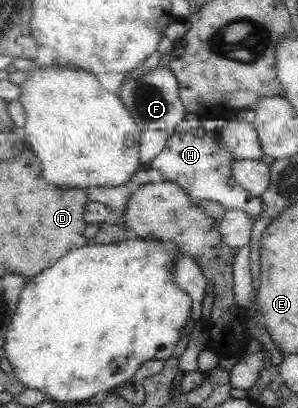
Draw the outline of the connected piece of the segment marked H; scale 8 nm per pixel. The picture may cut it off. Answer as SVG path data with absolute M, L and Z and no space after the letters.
M198 128L198 130L187 131L183 134L178 132L170 136L164 150L152 160L152 163L150 163L147 168L162 172L164 181L176 183L176 185L182 187L191 198L216 202L220 204L222 208L225 208L225 210L232 210L232 208L243 210L255 219L256 216L260 214L260 211L263 210L264 205L260 197L252 196L252 194L248 193L240 184L236 183L236 179L232 176L231 171L234 162L235 159L232 157L230 150L227 150L224 143L222 143L219 134L205 132L203 129Z

